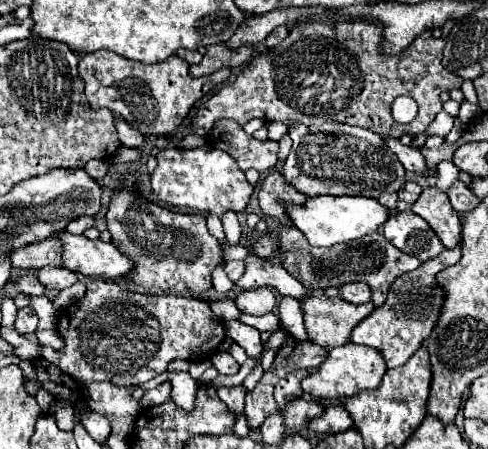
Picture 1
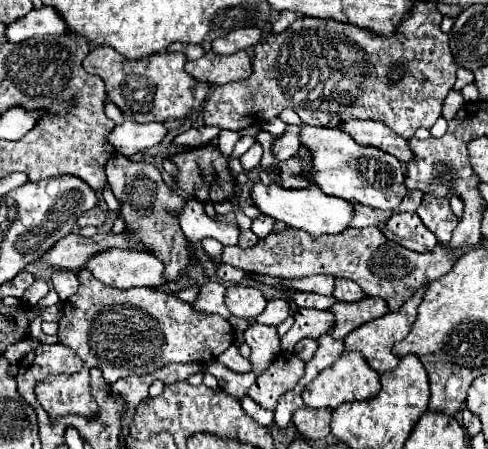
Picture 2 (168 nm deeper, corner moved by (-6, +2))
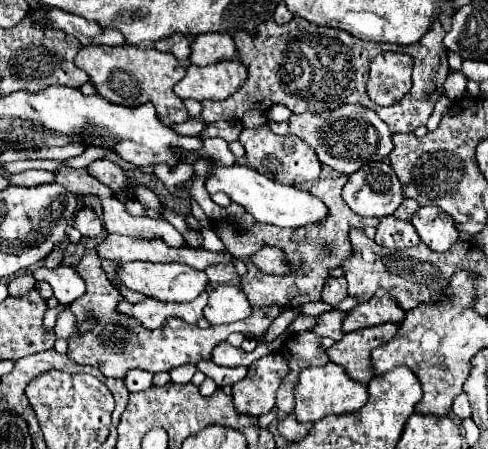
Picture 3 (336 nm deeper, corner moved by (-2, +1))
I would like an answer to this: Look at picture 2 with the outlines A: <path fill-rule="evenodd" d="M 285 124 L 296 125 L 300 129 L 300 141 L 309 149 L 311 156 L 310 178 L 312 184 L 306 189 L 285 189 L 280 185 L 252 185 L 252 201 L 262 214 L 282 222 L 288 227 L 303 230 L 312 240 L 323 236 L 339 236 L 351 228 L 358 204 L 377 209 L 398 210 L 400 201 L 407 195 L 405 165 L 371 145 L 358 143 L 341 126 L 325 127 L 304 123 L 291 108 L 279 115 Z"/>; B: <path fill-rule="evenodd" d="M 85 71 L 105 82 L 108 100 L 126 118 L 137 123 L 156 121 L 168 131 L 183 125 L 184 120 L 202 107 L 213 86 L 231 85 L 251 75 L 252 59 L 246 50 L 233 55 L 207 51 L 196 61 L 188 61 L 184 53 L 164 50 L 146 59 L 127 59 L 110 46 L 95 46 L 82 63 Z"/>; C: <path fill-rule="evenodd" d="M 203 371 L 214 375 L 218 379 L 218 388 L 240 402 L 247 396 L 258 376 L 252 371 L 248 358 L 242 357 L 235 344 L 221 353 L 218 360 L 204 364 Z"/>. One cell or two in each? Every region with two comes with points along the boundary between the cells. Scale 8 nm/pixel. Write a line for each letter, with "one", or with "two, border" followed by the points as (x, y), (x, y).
A: two, border (312, 184), (327, 194), (341, 196), (357, 204)
B: two, border (188, 61), (184, 68), (192, 76), (198, 80), (209, 81), (213, 85)
C: two, border (218, 359), (222, 364), (236, 372), (251, 371)

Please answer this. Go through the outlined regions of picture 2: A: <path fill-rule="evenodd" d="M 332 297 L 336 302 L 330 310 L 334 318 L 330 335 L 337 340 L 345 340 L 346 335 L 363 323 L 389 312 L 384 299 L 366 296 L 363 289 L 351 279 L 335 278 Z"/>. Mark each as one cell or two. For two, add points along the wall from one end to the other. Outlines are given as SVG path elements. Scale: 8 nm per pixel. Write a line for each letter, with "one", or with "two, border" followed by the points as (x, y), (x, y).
A: two, border (365, 297), (356, 301), (336, 301)

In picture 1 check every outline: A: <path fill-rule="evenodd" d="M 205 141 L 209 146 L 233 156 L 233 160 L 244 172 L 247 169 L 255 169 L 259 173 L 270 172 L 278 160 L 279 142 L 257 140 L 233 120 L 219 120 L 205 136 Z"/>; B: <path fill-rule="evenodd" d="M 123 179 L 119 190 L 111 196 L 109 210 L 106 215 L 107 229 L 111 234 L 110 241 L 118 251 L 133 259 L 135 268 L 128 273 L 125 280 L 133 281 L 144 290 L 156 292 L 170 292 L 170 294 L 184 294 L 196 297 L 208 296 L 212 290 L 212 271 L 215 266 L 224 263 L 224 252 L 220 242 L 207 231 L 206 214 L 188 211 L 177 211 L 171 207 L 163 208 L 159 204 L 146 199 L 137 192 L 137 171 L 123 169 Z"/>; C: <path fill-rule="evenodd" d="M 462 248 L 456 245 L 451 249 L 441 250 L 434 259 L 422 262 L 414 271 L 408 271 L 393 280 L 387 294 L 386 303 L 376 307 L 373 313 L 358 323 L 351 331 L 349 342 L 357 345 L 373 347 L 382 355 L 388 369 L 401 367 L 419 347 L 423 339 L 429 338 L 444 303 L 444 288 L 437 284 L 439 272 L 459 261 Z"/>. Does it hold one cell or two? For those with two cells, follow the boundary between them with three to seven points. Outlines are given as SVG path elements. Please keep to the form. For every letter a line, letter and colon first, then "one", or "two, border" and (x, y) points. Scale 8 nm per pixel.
A: one
B: one
C: one

